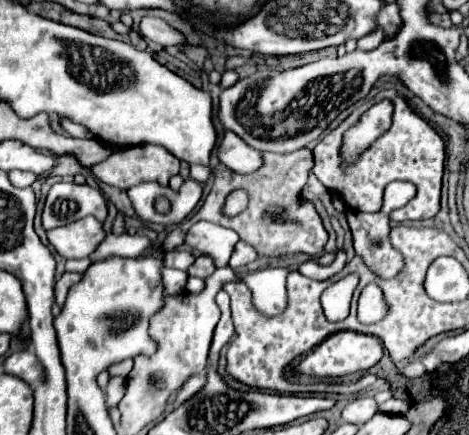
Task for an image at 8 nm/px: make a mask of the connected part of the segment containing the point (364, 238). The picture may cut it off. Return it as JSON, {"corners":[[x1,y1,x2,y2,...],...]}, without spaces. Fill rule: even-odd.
{"corners":[[382,208,380,212,365,213,357,211,347,212,347,222,350,230,352,230,352,236,354,236,354,248,356,248,356,254,362,256,364,264,380,278,394,278,398,274,398,270,402,270,402,254,398,250,392,248,390,240,388,240,388,234,390,234,390,220,388,220,388,214,390,210,388,208]]}

